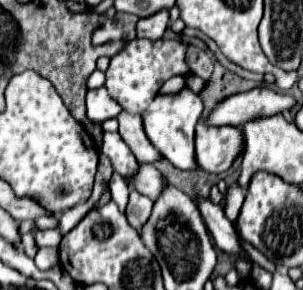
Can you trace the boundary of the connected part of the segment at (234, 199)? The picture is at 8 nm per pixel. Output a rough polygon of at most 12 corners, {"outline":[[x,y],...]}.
{"outline":[[237,181],[228,187],[225,215],[236,223],[245,199]]}

